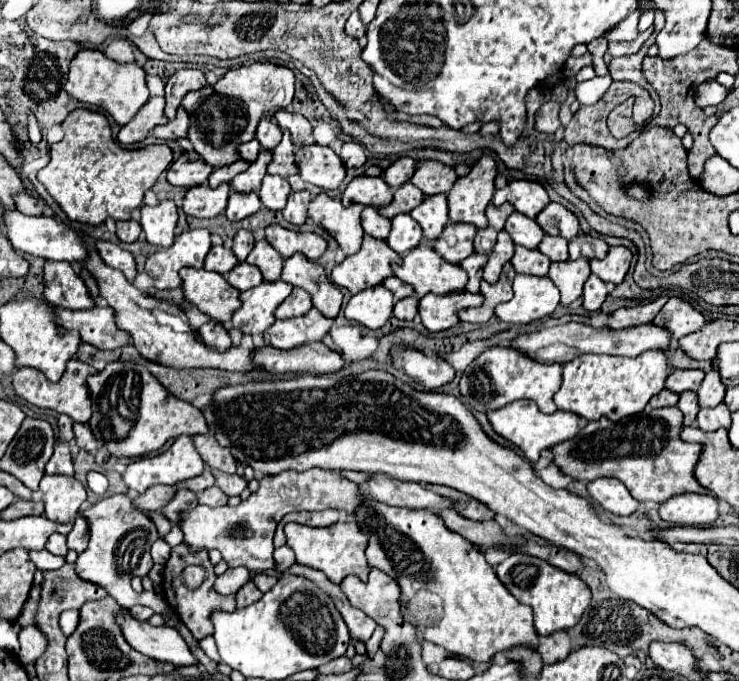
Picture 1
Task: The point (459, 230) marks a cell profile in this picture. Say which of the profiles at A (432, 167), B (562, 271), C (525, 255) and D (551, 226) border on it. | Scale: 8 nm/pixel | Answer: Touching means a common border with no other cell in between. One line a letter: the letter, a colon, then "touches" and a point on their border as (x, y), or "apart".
A: apart
B: apart
C: apart
D: apart

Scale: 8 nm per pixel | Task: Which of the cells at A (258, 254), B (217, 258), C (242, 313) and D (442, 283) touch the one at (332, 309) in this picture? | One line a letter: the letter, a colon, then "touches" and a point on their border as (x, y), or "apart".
A: touches (282, 268)
B: apart
C: touches (286, 282)
D: apart

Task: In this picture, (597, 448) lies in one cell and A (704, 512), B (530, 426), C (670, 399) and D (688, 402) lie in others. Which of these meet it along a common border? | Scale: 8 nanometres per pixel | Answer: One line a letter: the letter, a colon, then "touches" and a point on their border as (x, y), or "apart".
A: touches (685, 494)
B: touches (568, 439)
C: touches (661, 407)
D: touches (681, 413)

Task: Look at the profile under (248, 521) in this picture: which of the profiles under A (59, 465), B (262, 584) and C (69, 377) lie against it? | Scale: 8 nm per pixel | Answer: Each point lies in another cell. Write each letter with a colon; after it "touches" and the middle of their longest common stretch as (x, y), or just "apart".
A: apart
B: touches (266, 571)
C: apart

